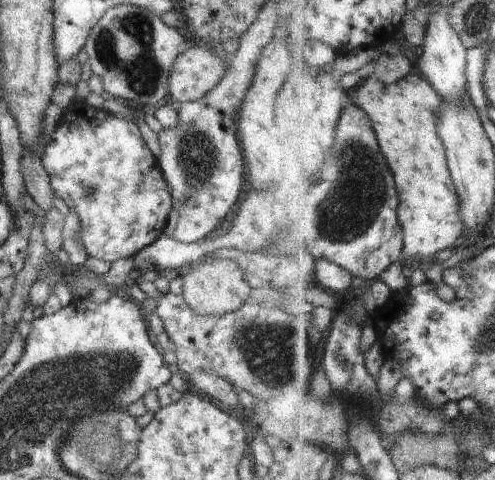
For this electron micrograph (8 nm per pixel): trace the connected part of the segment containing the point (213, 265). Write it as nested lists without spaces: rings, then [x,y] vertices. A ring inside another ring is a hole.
[[[209,256],[181,275],[183,279],[182,296],[194,312],[202,316],[220,316],[237,311],[243,304],[250,301],[251,286],[247,283],[244,271],[236,261],[229,258],[216,258]]]

